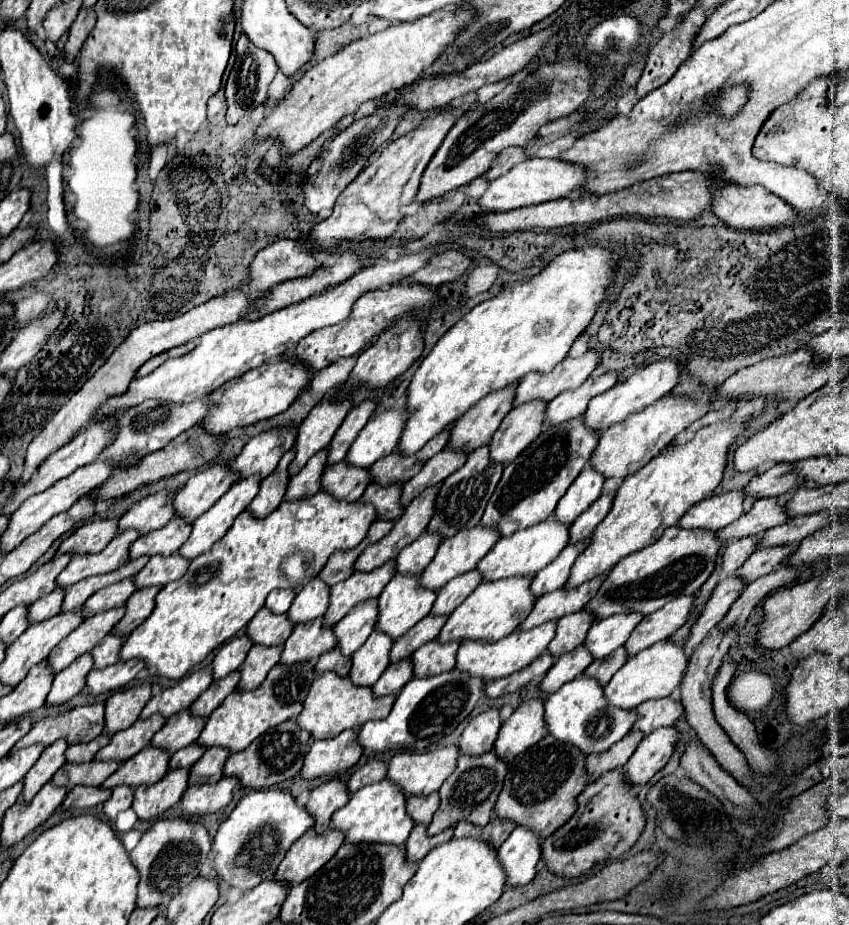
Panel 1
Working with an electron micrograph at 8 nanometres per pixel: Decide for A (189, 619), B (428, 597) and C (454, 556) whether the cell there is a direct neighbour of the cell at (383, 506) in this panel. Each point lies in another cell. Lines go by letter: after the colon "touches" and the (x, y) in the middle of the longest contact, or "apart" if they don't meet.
A: touches (371, 504)
B: apart
C: apart

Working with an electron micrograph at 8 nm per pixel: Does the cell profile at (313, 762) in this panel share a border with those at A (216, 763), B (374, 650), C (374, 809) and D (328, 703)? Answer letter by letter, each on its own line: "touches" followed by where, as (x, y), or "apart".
A: apart
B: apart
C: apart
D: touches (336, 734)

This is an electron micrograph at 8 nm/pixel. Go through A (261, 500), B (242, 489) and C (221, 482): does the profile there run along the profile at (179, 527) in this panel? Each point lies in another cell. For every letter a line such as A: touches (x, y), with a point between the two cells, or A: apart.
A: apart
B: touches (187, 537)
C: touches (183, 518)

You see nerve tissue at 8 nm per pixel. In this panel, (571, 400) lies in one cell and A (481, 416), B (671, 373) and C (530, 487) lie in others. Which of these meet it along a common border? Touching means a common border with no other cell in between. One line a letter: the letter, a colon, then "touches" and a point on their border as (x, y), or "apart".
A: apart
B: touches (598, 394)
C: touches (564, 421)

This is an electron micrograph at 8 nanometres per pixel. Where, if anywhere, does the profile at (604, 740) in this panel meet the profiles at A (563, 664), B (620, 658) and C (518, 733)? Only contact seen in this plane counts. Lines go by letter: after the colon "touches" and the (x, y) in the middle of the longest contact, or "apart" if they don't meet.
A: touches (566, 682)
B: touches (595, 678)
C: touches (544, 718)

